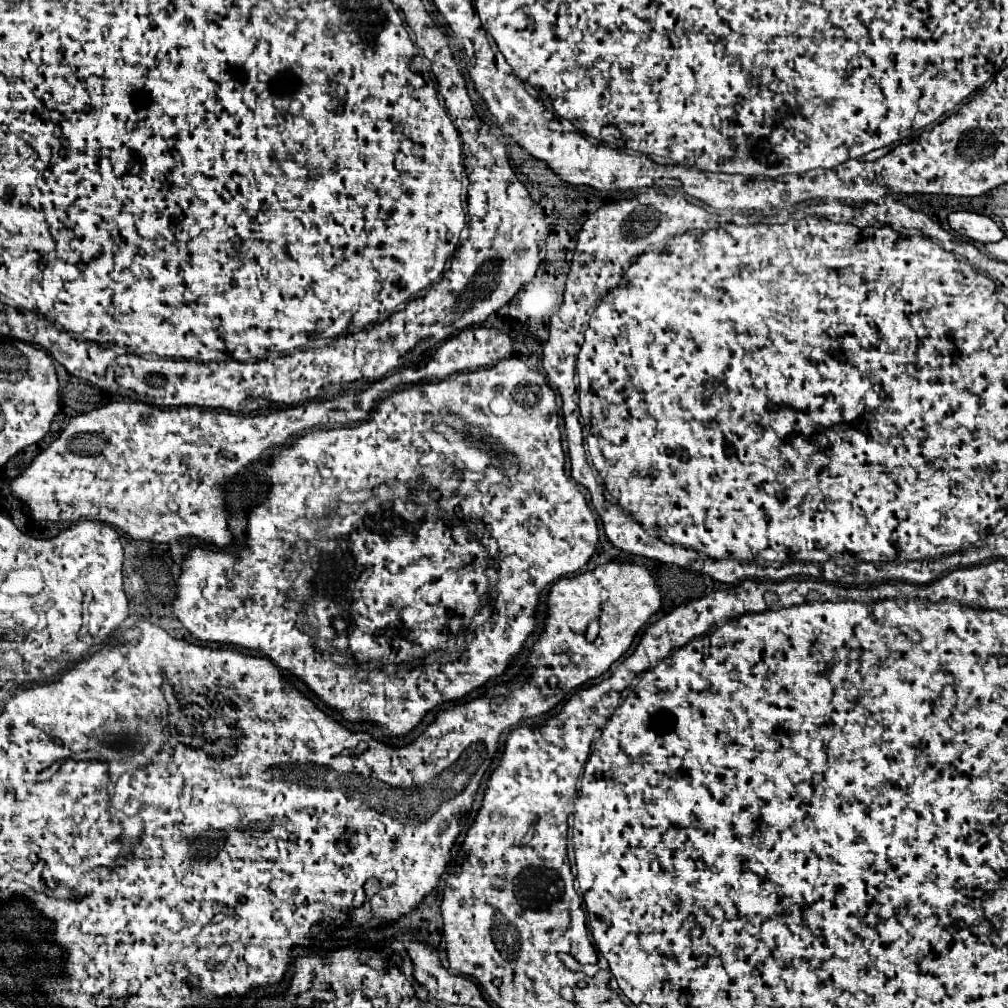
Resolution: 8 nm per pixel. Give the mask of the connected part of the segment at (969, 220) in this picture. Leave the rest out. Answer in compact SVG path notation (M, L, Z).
M955 211L949 215L949 227L959 235L965 235L979 243L995 243L1005 237L1003 229L987 215L971 211Z

